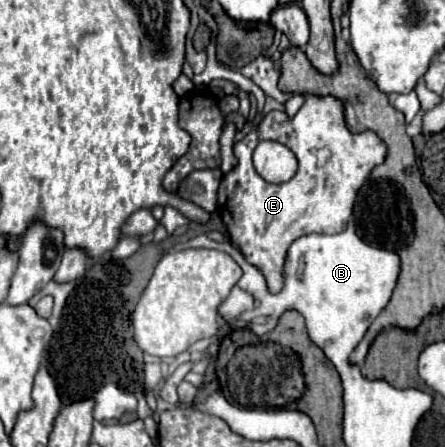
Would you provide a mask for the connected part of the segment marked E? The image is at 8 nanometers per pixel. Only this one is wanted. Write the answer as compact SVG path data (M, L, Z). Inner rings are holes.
M308 95L292 119L284 111L270 111L256 131L234 145L234 155L238 165L220 183L218 213L244 259L262 271L268 291L278 293L290 243L312 231L338 233L346 229L358 189L370 171L384 161L386 145L372 131L352 135L344 123L342 103L336 97ZM266 139L274 139L296 153L300 167L290 183L272 185L256 173L252 153Z

